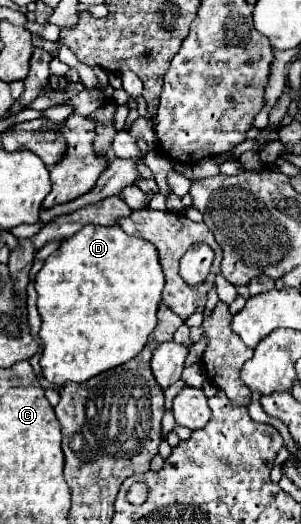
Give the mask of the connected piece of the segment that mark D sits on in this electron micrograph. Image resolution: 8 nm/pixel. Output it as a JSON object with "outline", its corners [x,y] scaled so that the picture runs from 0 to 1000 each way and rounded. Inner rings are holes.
{"outline":[[[392,429],[272,433],[146,498],[140,517],[120,525],[126,597],[140,605],[126,639],[146,655],[133,700],[146,719],[179,735],[279,731],[326,712],[425,693],[452,674],[465,674],[518,624],[518,594],[538,571],[538,552],[545,521],[512,468],[419,448]]]}

